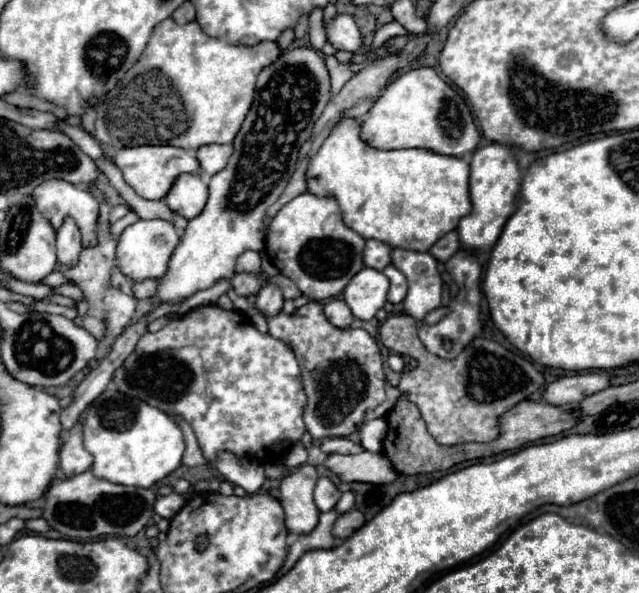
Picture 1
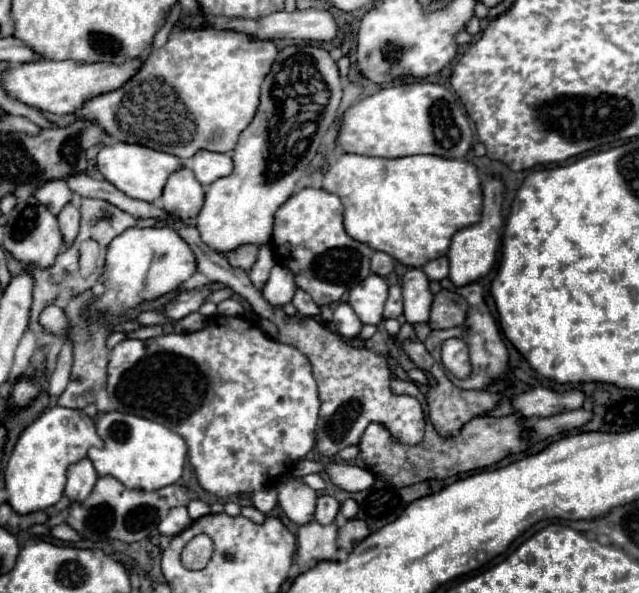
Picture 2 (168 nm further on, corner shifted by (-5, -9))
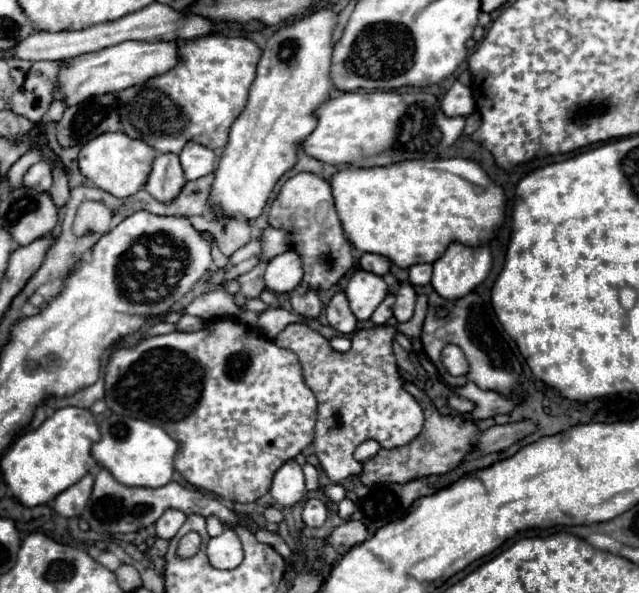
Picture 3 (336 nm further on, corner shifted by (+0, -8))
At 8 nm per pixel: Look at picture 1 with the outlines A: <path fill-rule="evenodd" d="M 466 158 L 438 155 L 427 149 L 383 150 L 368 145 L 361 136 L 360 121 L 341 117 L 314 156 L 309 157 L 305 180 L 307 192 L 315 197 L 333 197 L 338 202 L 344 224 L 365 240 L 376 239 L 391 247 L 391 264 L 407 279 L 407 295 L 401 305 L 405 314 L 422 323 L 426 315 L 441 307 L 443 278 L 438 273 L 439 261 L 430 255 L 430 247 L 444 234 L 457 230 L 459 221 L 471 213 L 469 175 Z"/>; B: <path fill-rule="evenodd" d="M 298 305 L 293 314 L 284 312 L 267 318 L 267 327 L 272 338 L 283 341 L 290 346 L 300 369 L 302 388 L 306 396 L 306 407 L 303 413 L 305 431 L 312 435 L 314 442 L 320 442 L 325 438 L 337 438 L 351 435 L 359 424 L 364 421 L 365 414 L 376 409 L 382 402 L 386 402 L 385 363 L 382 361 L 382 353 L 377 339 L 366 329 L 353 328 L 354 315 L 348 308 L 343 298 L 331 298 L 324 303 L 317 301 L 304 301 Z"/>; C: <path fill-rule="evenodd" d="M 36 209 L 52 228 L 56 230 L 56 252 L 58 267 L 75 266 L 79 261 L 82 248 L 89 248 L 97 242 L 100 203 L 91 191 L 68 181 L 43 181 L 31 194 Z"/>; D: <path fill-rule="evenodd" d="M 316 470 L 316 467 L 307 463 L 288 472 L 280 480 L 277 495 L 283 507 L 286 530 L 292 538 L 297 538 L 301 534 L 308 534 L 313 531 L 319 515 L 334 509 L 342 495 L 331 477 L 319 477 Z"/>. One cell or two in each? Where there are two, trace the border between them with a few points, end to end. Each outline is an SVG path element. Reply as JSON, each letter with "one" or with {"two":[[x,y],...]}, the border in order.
{"A":{"two":[[391,248],[401,247],[428,252]]},"B":{"two":[[323,303],[322,310],[324,315],[335,326],[340,328],[351,327]]},"C":{"two":[[57,230],[63,221],[70,217],[79,231],[80,242],[83,247]]},"D":{"two":[[319,477],[314,485],[312,498],[315,506],[322,512]]}}

